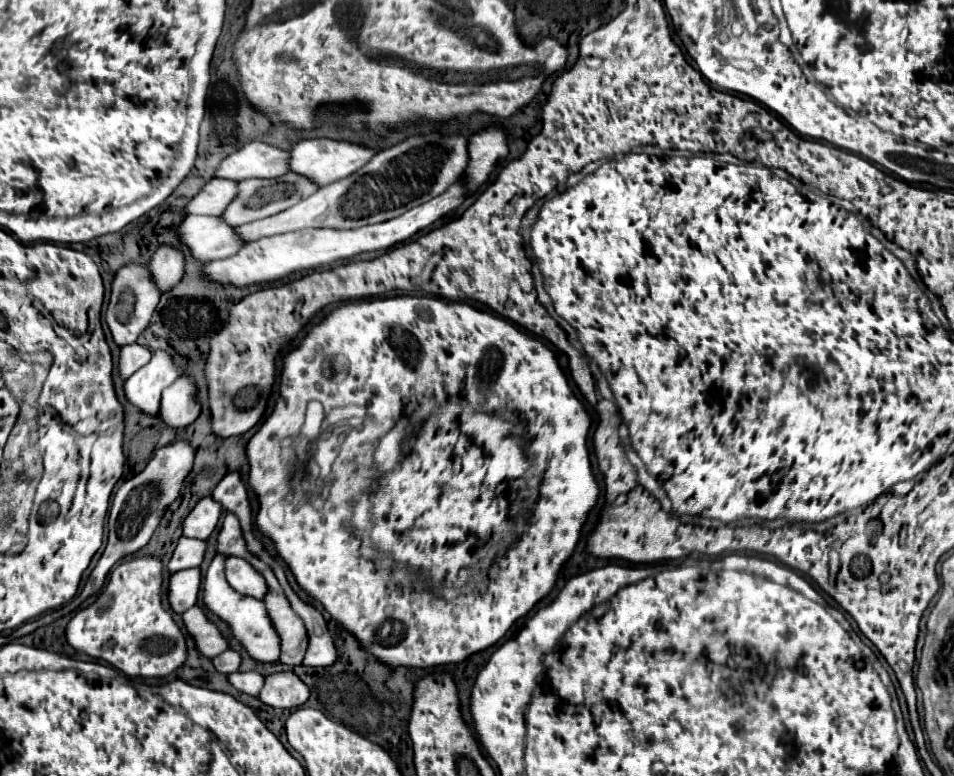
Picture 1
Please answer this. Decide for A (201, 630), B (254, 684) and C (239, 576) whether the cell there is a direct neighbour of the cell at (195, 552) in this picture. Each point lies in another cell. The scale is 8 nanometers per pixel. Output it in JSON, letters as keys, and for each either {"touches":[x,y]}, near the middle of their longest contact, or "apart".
{"A":"apart","B":"apart","C":"apart"}

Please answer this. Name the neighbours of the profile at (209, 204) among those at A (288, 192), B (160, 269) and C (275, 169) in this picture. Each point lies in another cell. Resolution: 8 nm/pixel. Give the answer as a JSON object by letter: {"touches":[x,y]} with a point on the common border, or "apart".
{"A":{"touches":[232,201]},"B":"apart","C":{"touches":[227,177]}}

